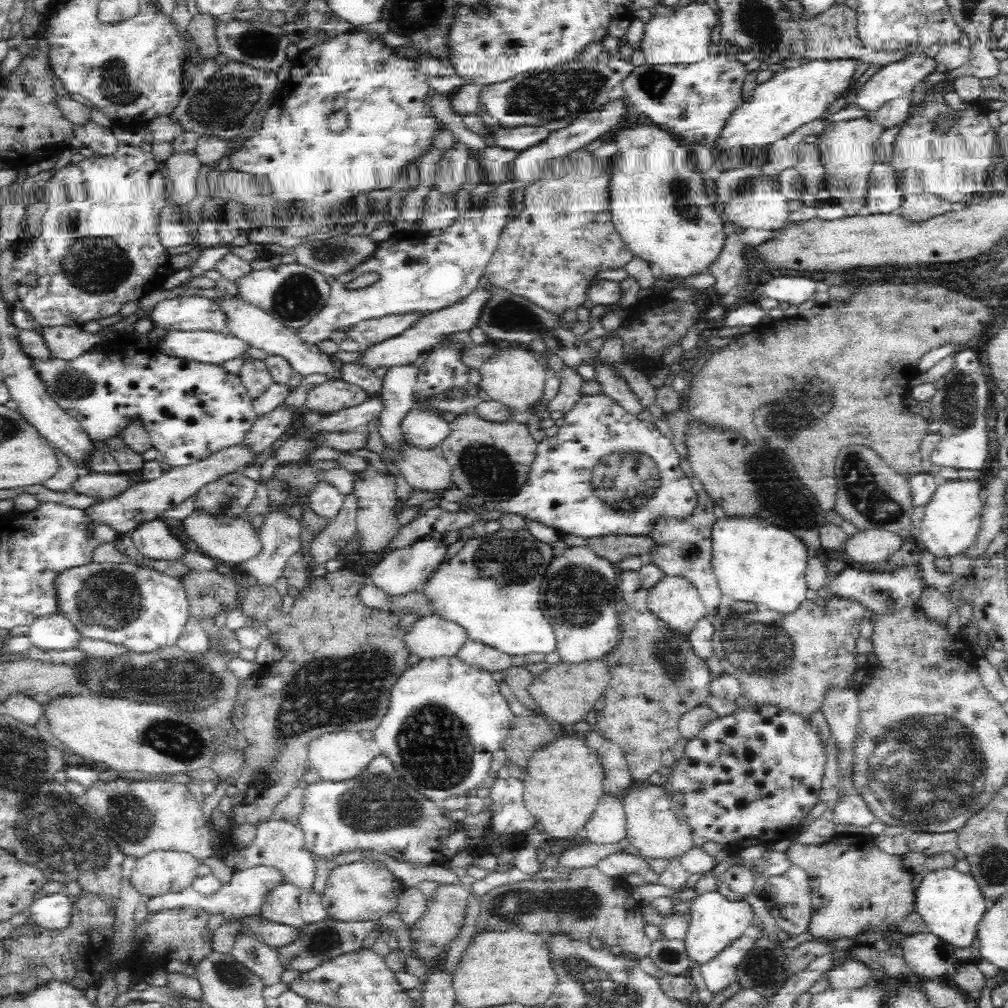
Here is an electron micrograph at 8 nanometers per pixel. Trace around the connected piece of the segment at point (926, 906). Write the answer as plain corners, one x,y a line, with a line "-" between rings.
956,868
924,872
924,878
915,892
915,909
926,922
927,930
956,949
971,948
975,944
978,924
987,912
984,895
976,879
970,873
961,873

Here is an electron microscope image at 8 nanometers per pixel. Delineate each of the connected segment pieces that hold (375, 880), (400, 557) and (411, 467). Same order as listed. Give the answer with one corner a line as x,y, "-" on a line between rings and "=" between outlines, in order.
370,859
358,860
334,868
320,896
329,917
340,922
376,920
385,912
396,911
400,893
405,889
403,882
396,878
388,867
=
436,532
419,539
416,543
383,555
374,566
367,569
368,581
386,596
404,596
419,592
434,571
445,560
448,545
442,541
442,534
=
406,444
402,458
396,458
396,467
413,490
444,494
455,486
451,466
437,450
416,450

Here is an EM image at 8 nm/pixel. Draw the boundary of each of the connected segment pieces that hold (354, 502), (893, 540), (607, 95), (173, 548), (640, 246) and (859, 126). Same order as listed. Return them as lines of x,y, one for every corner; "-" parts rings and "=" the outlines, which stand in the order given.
350,493
343,497
344,504
338,516
330,521
310,544
310,558
314,567
336,558
357,534
358,495
=
862,529
848,536
845,553
852,565
863,567
866,563
887,561
904,542
901,534
884,529
=
604,50
595,62
584,63
579,56
566,66
551,71
518,74
506,82
482,87
482,101
490,116
505,130
521,126
543,126
552,132
563,130
590,110
600,110
615,94
624,78
610,67
611,52
=
154,519
130,533
140,556
145,560
180,562
186,546
170,533
169,521
=
636,124
622,127
615,136
614,143
616,143
617,151
611,158
611,165
613,176
610,182
611,192
611,216
612,222
619,232
621,239
625,242
625,245
634,253
635,257
641,258
648,263
656,264
658,268
662,269
663,277
670,282
680,281
682,279
690,278
690,276
696,276
696,274
706,273
714,263
717,262
718,256
722,252
722,248
726,242
726,232
724,232
724,224
722,216
716,214
714,206
710,206
712,202
708,200
706,196
705,181
701,178
701,174
695,172
693,153
691,147
681,146
678,140
673,134
666,130
660,129
656,125
=
856,118
844,120
826,126
826,131
818,136
820,159
825,167
824,188
830,193
830,203
836,203
845,208
846,215
859,215
864,206
863,198
868,188
868,176
874,164
877,164
877,143
879,142
883,128
870,118

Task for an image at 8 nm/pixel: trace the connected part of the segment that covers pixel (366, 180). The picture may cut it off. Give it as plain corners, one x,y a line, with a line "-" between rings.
342,33
331,35
331,38
324,39
314,46
299,51
292,62
291,72
288,80
280,84
280,91
274,96
272,106
268,108
266,116
260,130
256,130
252,136
244,142
242,148
238,152
230,156
230,170
239,171
254,175
257,178
258,185
262,185
265,181
270,185
271,196
278,202
294,202
298,204
300,211
304,215
304,219
310,221
326,221
328,214
334,210
339,203
350,204
354,198
362,194
368,194
371,190
388,189
397,182
403,168
412,161
419,161
420,156
433,147
434,136
441,130
445,130
444,124
438,121
428,105
426,98
429,86
426,82
428,75
419,72
416,69
414,60
408,58
399,58
393,48
382,43
382,35
380,34
350,34

